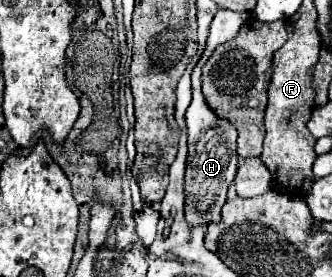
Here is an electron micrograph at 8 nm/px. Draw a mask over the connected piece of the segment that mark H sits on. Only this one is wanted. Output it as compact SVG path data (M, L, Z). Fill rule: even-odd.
M192 73L192 103L186 111L186 127L188 127L188 161L186 161L186 177L184 177L184 193L186 193L184 211L186 211L186 221L190 227L198 227L198 225L206 227L214 221L220 221L220 209L226 203L228 185L232 183L232 179L236 175L236 161L238 161L236 137L238 137L238 133L226 119L216 117L208 109L204 97L202 97L202 89L200 89L200 77L196 77L196 73Z

